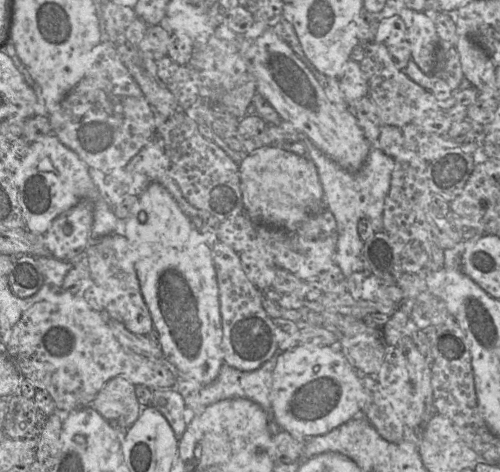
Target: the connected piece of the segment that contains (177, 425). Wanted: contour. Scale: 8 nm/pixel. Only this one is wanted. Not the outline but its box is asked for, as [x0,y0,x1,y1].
[150,389,186,440]

